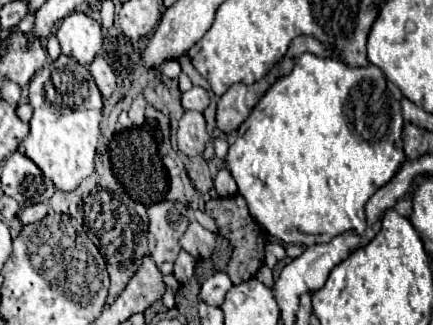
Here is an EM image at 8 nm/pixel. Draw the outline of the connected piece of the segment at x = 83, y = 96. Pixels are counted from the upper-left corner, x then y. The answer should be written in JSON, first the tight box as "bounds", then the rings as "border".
{"bounds":[20,55,110,191],"border":[[[60,55],[58,57],[58,61],[54,61],[52,65],[48,65],[48,67],[44,67],[40,73],[36,73],[34,77],[32,77],[32,81],[30,81],[30,105],[34,107],[34,115],[32,115],[32,119],[30,119],[30,135],[22,141],[22,145],[20,145],[20,151],[26,155],[26,157],[30,157],[38,167],[40,167],[40,171],[44,173],[44,177],[48,177],[50,181],[54,181],[54,185],[56,185],[56,189],[60,189],[60,191],[74,191],[92,171],[95,170],[95,157],[98,157],[98,153],[102,153],[102,157],[104,159],[110,159],[109,151],[108,151],[108,143],[105,141],[99,141],[101,147],[98,149],[96,156],[96,147],[98,147],[98,137],[100,137],[100,119],[102,119],[102,95],[100,95],[100,91],[98,91],[98,87],[96,87],[96,83],[94,83],[94,79],[92,79],[92,75],[88,73],[88,69],[86,67],[82,67],[82,65],[78,65],[72,57],[66,57],[66,55]]]}

